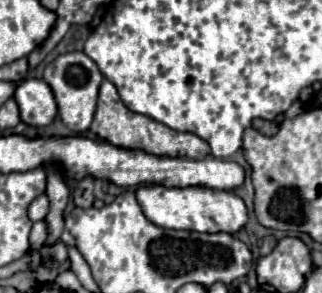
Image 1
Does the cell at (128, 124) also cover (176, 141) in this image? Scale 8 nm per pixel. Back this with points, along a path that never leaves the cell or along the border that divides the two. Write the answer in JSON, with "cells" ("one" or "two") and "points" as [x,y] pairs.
{"cells":"one","points":[[145,145]]}

